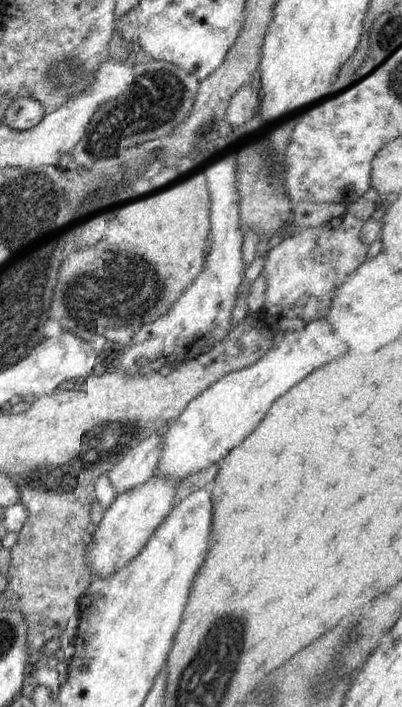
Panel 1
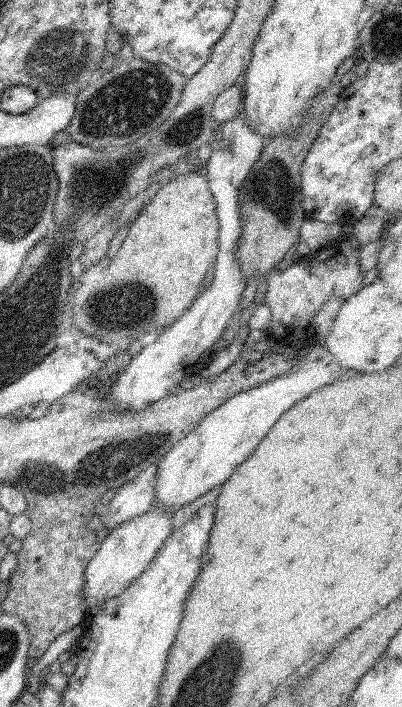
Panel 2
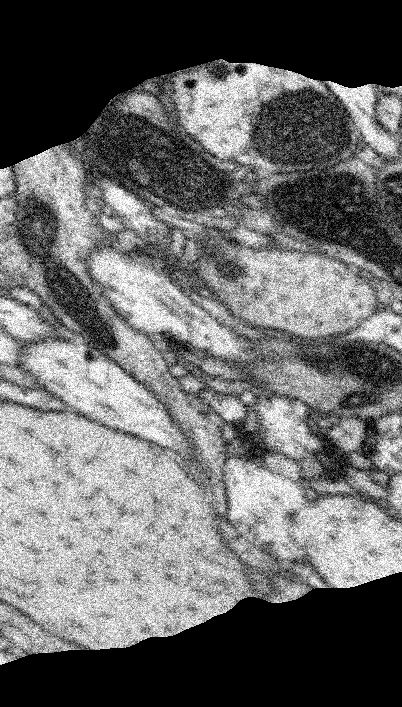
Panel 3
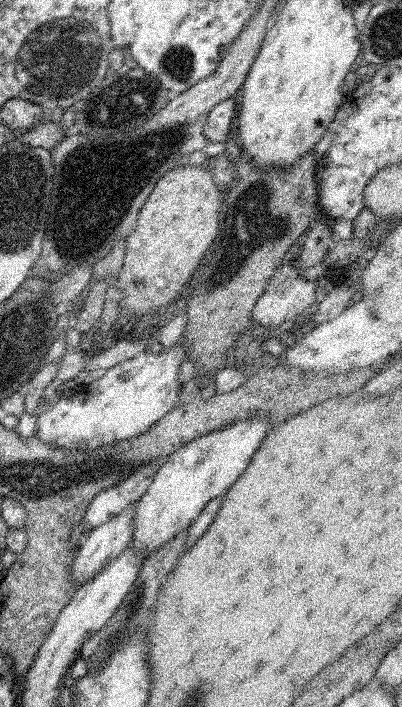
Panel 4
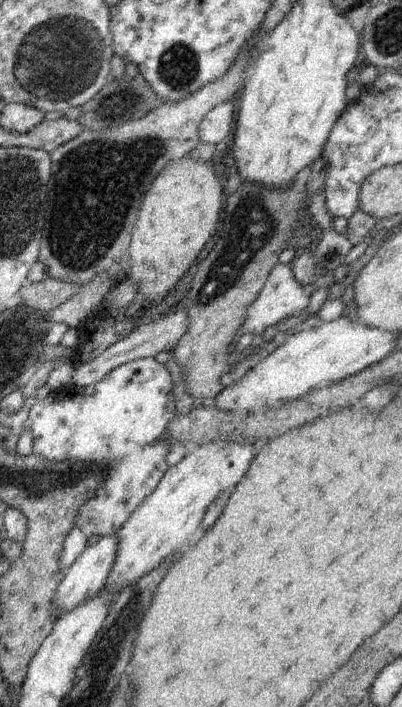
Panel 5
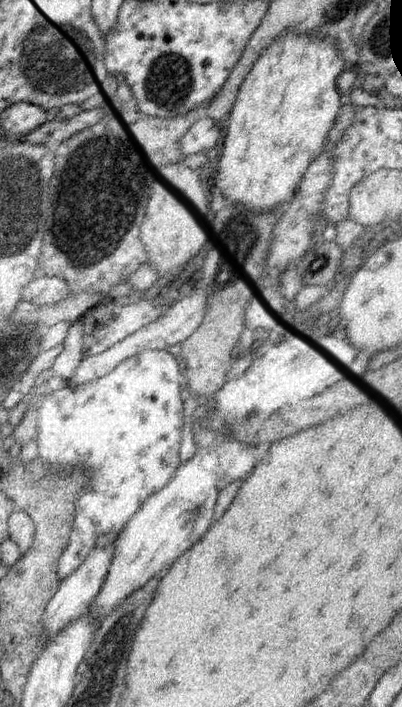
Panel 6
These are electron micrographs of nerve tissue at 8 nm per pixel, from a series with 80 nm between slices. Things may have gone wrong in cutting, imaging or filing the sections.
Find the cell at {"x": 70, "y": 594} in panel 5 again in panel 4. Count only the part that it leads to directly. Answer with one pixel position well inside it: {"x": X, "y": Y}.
{"x": 94, "y": 554}

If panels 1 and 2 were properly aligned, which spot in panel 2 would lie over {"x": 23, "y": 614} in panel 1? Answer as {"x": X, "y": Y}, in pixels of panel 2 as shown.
{"x": 28, "y": 612}

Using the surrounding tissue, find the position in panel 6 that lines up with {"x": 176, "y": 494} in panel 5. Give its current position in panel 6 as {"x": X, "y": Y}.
{"x": 183, "y": 488}

